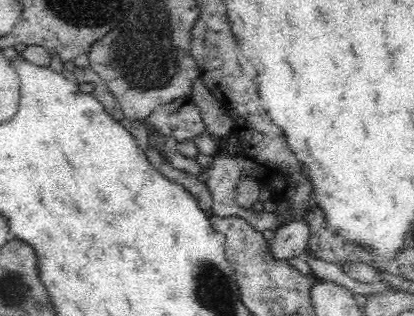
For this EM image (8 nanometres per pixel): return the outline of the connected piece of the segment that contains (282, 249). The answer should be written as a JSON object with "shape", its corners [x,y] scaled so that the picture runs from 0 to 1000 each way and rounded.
{"shape":[[[734,693],[691,703],[664,731],[652,759],[655,807],[669,823],[698,826],[742,788],[749,722]]]}

